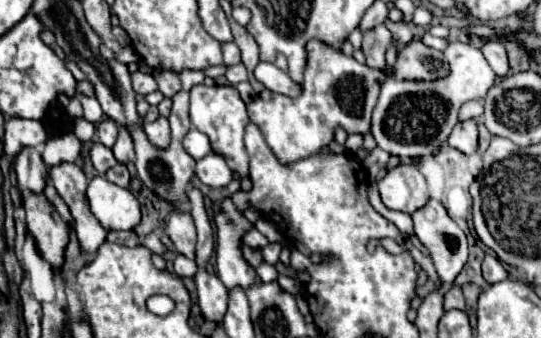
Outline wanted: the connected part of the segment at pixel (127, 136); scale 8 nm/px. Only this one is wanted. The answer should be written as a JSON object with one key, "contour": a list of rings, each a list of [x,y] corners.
{"contour":[[[121,126],[119,128],[119,136],[117,142],[113,146],[113,154],[121,164],[133,162],[135,160],[135,146],[133,146],[133,130],[129,126]]]}

